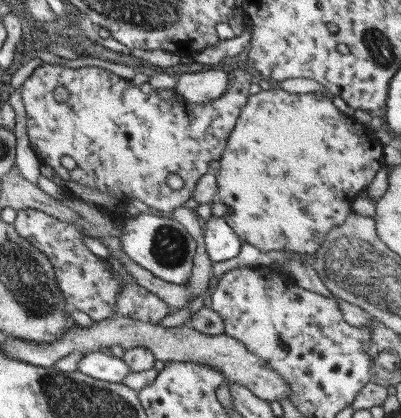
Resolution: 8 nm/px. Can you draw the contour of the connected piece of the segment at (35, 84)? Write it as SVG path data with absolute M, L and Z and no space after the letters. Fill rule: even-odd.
M42 64L41 66L34 69L25 79L24 83L20 86L20 96L21 101L25 110L25 125L27 131L27 138L29 141L29 147L36 155L40 164L44 166L49 166L62 180L68 182L75 182L79 185L85 186L86 188L91 188L92 190L99 190L100 192L106 194L113 194L114 196L119 196L123 201L131 201L131 199L139 199L140 203L145 203L147 207L153 207L157 211L167 211L173 212L176 208L181 206L189 197L191 196L192 189L196 184L196 181L207 171L209 171L209 162L218 161L221 157L222 151L225 148L225 141L229 136L230 131L235 125L237 116L243 107L243 104L247 101L249 96L247 89L249 84L255 81L251 77L249 69L241 70L229 70L227 71L227 77L229 77L229 87L225 90L225 93L221 97L214 99L213 101L208 101L207 103L189 103L176 97L176 100L167 102L163 100L154 92L154 88L145 87L145 86L133 86L129 84L129 81L126 81L128 78L125 76L109 73L105 71L105 66L101 64L93 64L91 67L77 67L77 69L69 69L69 67L61 67L61 65L48 65ZM61 85L65 87L68 91L68 99L63 103L59 103L53 100L53 88ZM62 155L68 155L72 157L75 162L75 168L72 170L67 170L59 164L59 158ZM169 173L175 173L183 181L183 186L180 189L171 189L165 181L167 181L167 175Z

